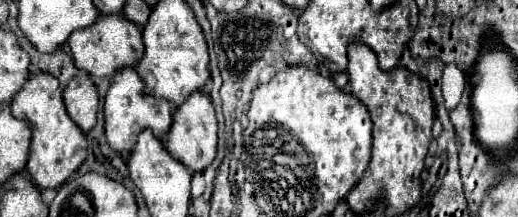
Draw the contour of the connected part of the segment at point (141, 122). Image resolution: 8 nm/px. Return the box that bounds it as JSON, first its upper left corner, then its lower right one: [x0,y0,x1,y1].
[106,67,172,155]

